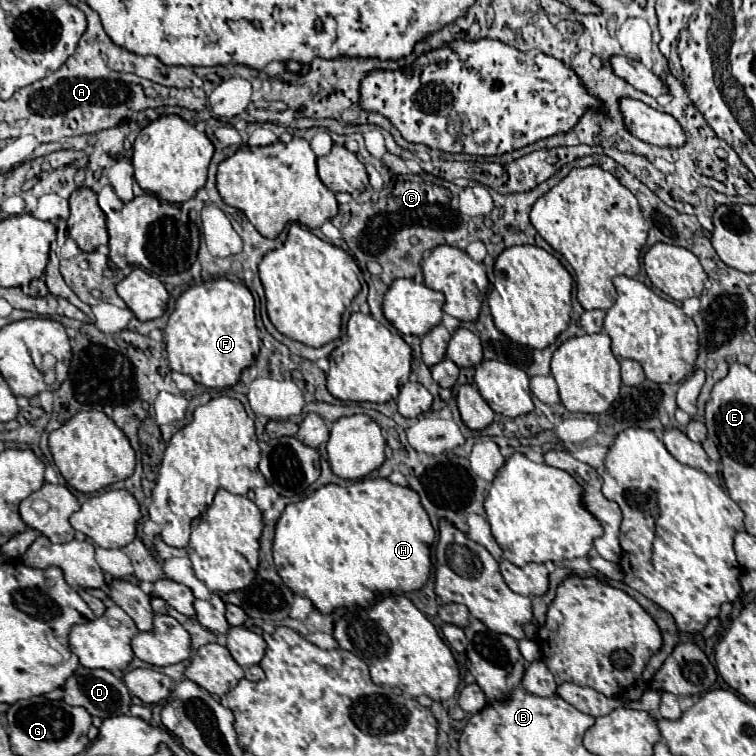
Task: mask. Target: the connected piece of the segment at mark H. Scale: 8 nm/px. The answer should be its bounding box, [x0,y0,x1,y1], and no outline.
[273,478,435,614]

